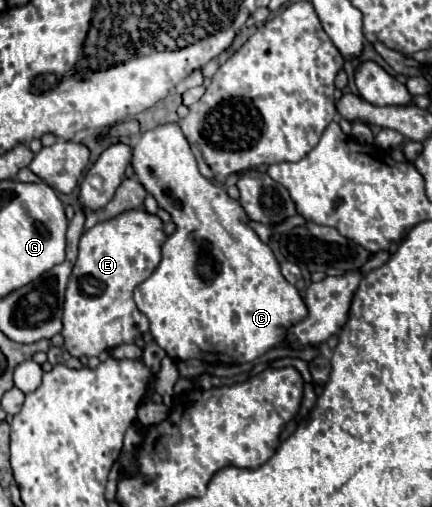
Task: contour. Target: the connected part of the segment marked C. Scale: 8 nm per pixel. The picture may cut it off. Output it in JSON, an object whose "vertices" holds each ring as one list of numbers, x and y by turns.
{"vertices":[[166,123,140,135,132,151,132,167,136,179,176,223,176,231,162,245,160,265,134,289,136,307,148,317,154,341,174,361,200,359,204,363,224,365,250,363,272,347,280,347,286,329,306,317,306,305,298,289,282,277,272,249,250,227,240,201,228,197,222,185,214,185,200,175,180,125]]}

